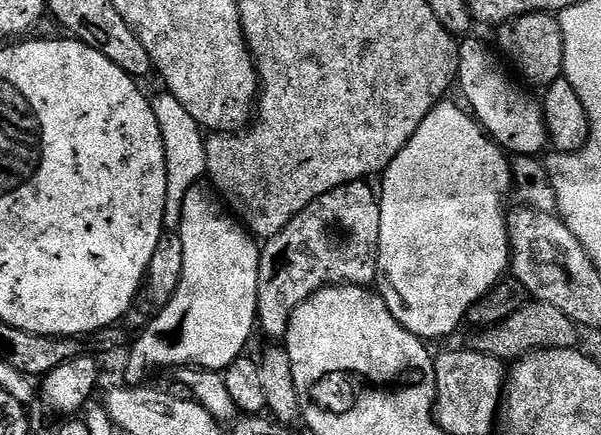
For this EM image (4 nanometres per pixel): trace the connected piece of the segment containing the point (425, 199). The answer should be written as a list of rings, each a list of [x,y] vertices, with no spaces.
[[[463,38],[458,49],[458,77],[456,87],[457,90],[462,90],[462,95],[466,98],[467,105],[474,110],[474,115],[478,118],[479,124],[468,112],[461,111],[456,104],[450,103],[451,101],[439,103],[437,107],[431,109],[428,117],[424,117],[424,121],[420,121],[420,129],[416,129],[416,133],[412,133],[408,145],[404,145],[404,149],[400,149],[400,153],[392,161],[392,165],[388,165],[380,176],[382,187],[380,186],[380,198],[378,201],[380,205],[380,241],[378,242],[378,276],[376,287],[382,296],[382,300],[388,305],[392,317],[396,317],[396,321],[400,325],[404,325],[404,329],[408,329],[417,339],[423,341],[446,339],[458,326],[463,326],[466,323],[466,314],[470,312],[472,305],[476,305],[476,301],[480,301],[488,294],[507,272],[510,271],[510,220],[508,218],[506,199],[502,195],[508,193],[510,195],[514,186],[511,160],[508,157],[506,159],[505,153],[486,136],[486,131],[504,150],[511,151],[510,155],[514,157],[519,155],[538,157],[542,155],[541,151],[544,149],[547,150],[548,147],[546,122],[544,121],[541,102],[537,98],[533,99],[525,91],[524,88],[526,87],[517,78],[514,80],[502,68],[501,61],[480,40],[470,38]]]

